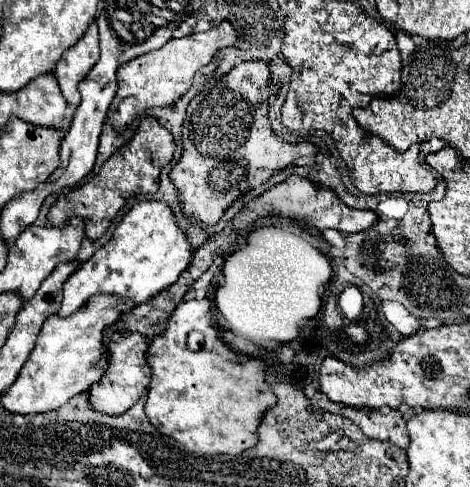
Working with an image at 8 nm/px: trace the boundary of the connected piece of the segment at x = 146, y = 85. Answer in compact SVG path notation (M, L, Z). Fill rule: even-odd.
M223 20L213 30L195 32L195 38L173 38L163 48L137 56L135 60L129 60L129 64L121 64L121 68L117 70L117 92L109 108L111 126L115 126L115 130L125 130L139 112L143 114L151 106L169 106L177 102L191 88L195 72L205 66L217 50L233 46L235 40L237 32L229 24L229 20Z

